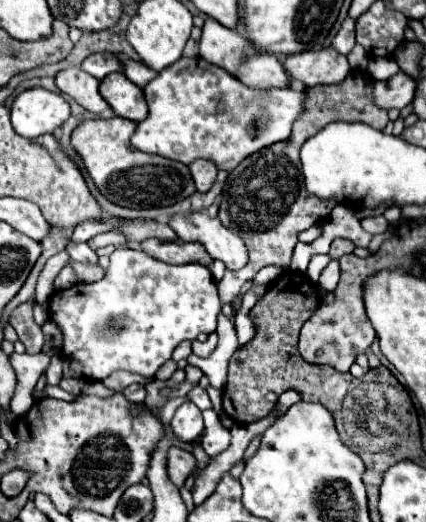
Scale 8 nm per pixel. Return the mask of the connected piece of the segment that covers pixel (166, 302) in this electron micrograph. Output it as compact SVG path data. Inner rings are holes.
M125 246L115 248L115 252L111 254L111 266L109 266L109 270L107 270L107 274L105 274L103 280L93 282L93 284L75 284L75 286L71 286L67 290L57 290L53 294L53 298L51 298L51 304L49 304L49 318L55 324L59 324L61 330L63 330L63 350L61 350L63 356L75 358L75 360L83 362L83 366L85 366L85 378L89 378L89 380L103 380L103 378L107 378L115 370L125 370L125 372L141 374L145 378L153 378L155 372L157 372L157 368L171 358L171 354L173 354L173 350L175 350L175 346L179 342L183 342L183 340L195 340L201 332L205 332L205 334L215 332L215 328L217 328L217 316L219 314L221 314L221 302L219 302L219 296L217 296L213 274L211 274L211 270L207 266L201 266L201 264L181 264L181 266L175 266L175 264L167 264L167 262L157 260L157 258L145 254L143 250L133 250L133 248L125 248Z

